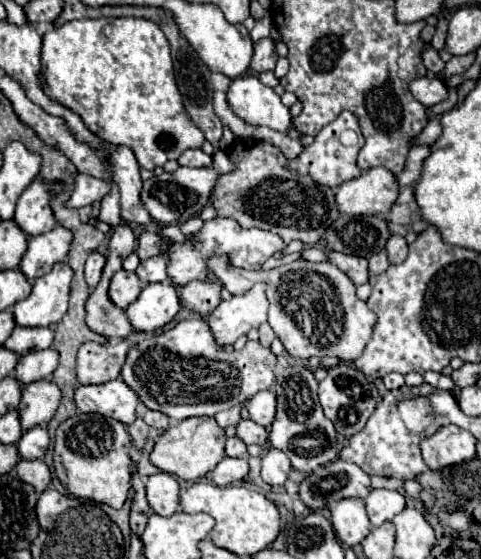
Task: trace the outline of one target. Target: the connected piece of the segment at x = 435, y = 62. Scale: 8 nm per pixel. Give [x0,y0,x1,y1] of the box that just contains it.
[423,46,445,76]

